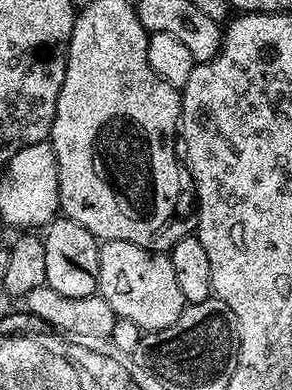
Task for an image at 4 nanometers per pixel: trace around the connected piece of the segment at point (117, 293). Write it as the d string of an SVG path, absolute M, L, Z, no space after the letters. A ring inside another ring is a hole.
M105 241L100 245L96 284L99 296L110 303L116 316L130 319L130 323L137 325L141 331L170 327L170 323L182 315L186 304L168 253L154 253L134 243Z

